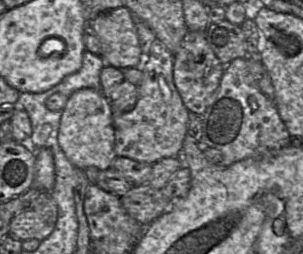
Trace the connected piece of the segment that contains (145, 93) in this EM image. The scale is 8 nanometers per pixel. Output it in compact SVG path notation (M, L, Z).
M156 38L149 54L143 57L142 64L135 68L143 72L143 79L138 85L135 107L129 112L114 114L115 154L151 165L163 158L180 156L190 112L174 83L174 54Z

